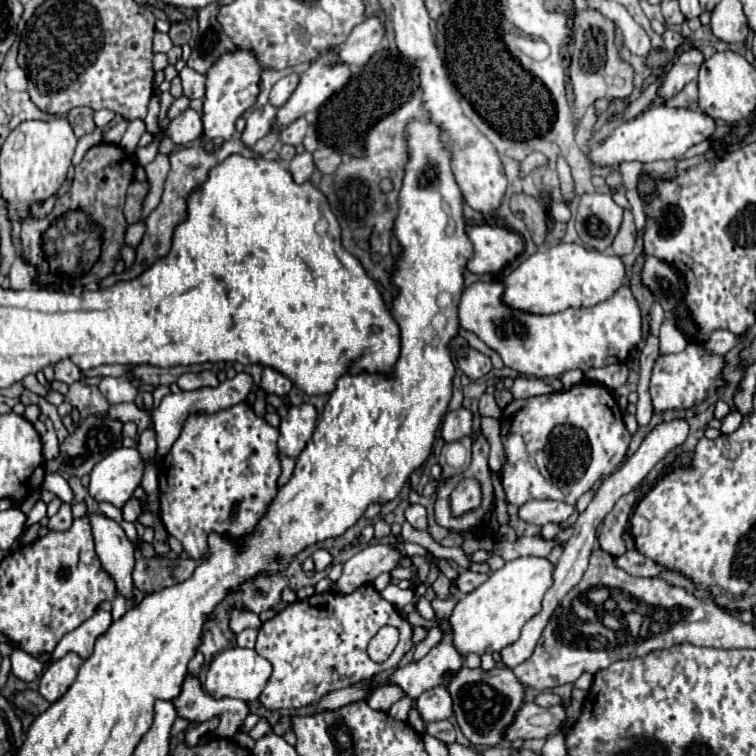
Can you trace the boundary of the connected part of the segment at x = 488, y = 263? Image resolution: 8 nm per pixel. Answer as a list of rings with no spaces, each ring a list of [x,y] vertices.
[[[468,225],[466,231],[474,245],[474,259],[466,267],[472,273],[496,275],[524,251],[524,241],[514,231],[490,225]]]

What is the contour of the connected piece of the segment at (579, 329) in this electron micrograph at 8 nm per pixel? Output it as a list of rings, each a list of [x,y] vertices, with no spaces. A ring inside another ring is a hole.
[[[502,281],[474,283],[466,287],[458,305],[458,317],[466,331],[476,333],[502,357],[504,365],[518,375],[558,379],[570,369],[588,371],[592,367],[624,363],[630,351],[642,341],[642,313],[630,287],[622,287],[614,297],[590,309],[570,307],[552,315],[510,309],[510,305],[502,301],[504,289]]]

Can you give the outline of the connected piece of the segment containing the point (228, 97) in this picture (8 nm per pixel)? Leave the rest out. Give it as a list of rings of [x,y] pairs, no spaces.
[[[234,49],[218,57],[218,61],[206,73],[206,95],[204,95],[204,113],[202,113],[204,139],[208,141],[212,137],[230,139],[234,135],[236,119],[256,103],[256,97],[260,93],[262,71],[264,69],[258,63],[258,57],[254,57],[254,53],[250,53],[248,49]]]

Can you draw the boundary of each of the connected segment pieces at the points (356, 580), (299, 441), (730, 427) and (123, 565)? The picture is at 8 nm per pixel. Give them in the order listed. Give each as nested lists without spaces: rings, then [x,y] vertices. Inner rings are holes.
[[[366,545],[344,563],[342,577],[336,581],[336,591],[350,595],[360,585],[372,583],[380,573],[388,573],[398,565],[402,555],[390,545]]]
[[[308,403],[296,407],[292,405],[280,423],[278,451],[282,455],[288,455],[290,459],[296,459],[310,441],[314,427],[316,427],[316,409]]]
[[[732,411],[722,419],[720,429],[722,429],[722,433],[734,433],[740,427],[740,423],[742,423],[742,415],[738,411]]]
[[[88,513],[88,519],[102,567],[114,579],[118,593],[126,599],[128,607],[134,607],[138,603],[134,597],[134,581],[130,577],[134,571],[134,545],[128,541],[118,521],[102,513]]]

